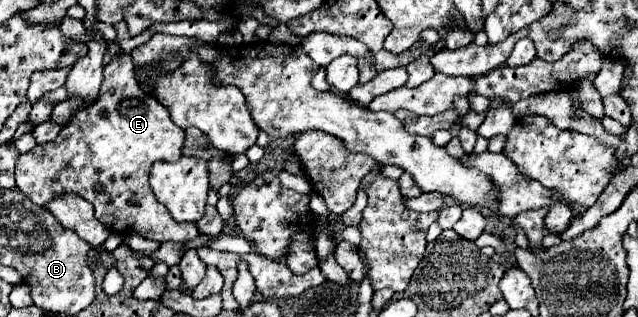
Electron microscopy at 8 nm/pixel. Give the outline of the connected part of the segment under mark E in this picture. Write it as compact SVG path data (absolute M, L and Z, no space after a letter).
M120 52L112 58L110 64L104 66L104 82L100 88L100 98L96 106L88 106L80 112L76 112L70 122L60 130L56 140L48 144L40 144L32 148L30 152L22 154L16 162L16 188L24 192L36 206L46 206L52 198L58 198L62 194L78 194L86 198L94 210L98 222L102 222L108 230L118 232L120 236L138 234L148 240L156 242L186 242L194 240L198 236L198 230L194 224L188 222L176 222L166 206L162 206L148 184L150 166L156 160L170 160L176 162L182 156L182 144L184 144L184 130L178 128L168 114L168 108L162 106L152 94L148 94L134 78L134 62L128 52Z

